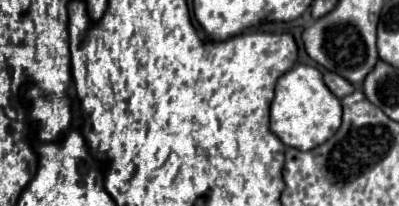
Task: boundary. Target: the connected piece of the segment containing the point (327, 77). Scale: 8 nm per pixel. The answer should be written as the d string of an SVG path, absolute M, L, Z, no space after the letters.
M324 72L324 82L326 86L330 88L330 92L336 96L336 98L344 98L348 94L354 92L354 86L348 84L348 80L344 80L340 74L334 74L334 72Z

